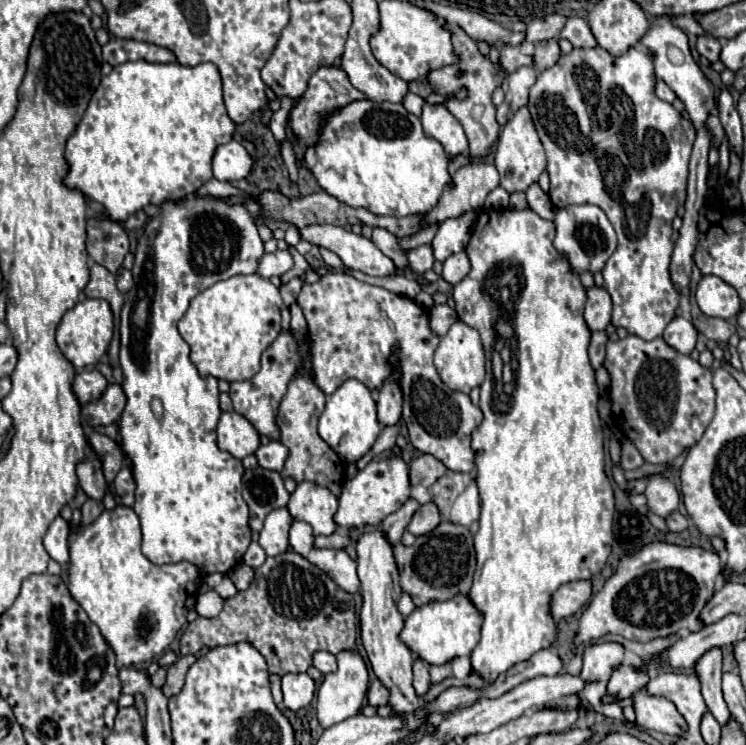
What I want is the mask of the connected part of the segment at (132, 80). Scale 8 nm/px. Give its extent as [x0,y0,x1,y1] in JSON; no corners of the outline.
[64,61,236,221]

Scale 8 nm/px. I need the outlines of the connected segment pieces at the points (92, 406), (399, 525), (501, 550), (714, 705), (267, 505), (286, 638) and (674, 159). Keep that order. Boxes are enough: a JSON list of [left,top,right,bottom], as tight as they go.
[[82,383,126,425],[380,499,420,543],[454,209,614,683],[694,649,730,725],[242,467,290,531],[180,551,356,677],[528,47,696,341]]

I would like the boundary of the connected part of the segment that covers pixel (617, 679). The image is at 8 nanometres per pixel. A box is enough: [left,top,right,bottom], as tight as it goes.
[608,665,648,699]

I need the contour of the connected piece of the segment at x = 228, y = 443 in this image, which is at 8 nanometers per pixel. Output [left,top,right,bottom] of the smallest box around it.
[218,413,260,459]

